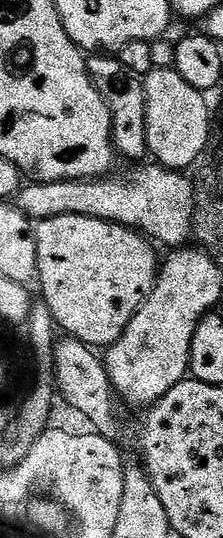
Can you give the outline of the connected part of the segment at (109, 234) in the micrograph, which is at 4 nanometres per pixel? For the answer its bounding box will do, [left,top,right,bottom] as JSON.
[34,215,158,349]

